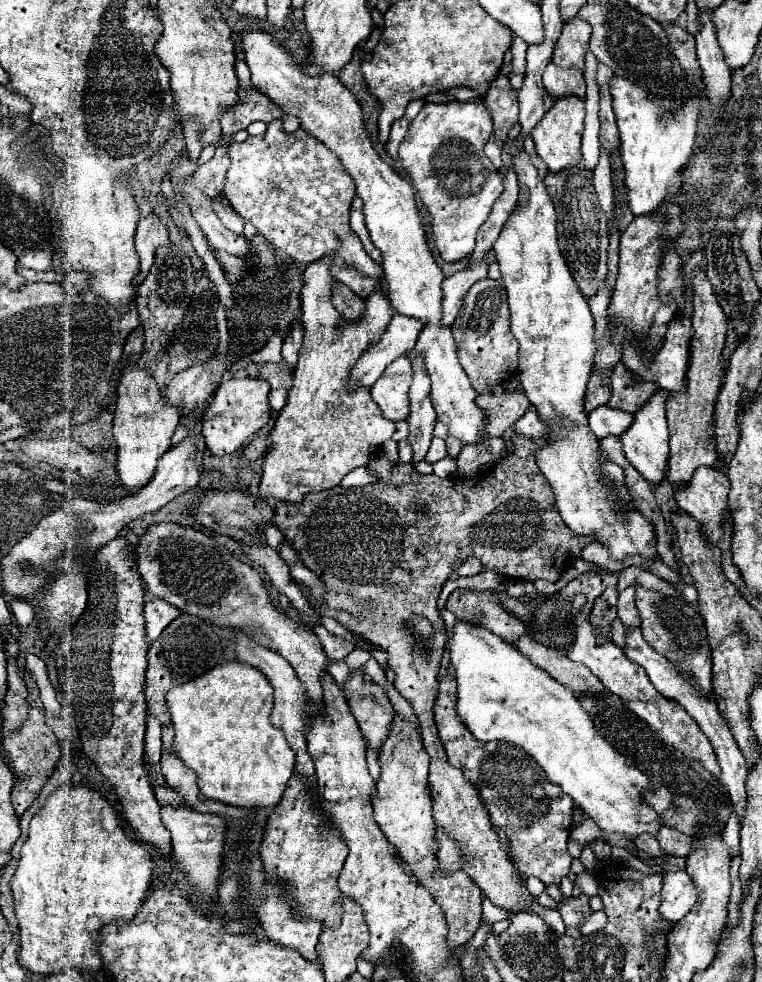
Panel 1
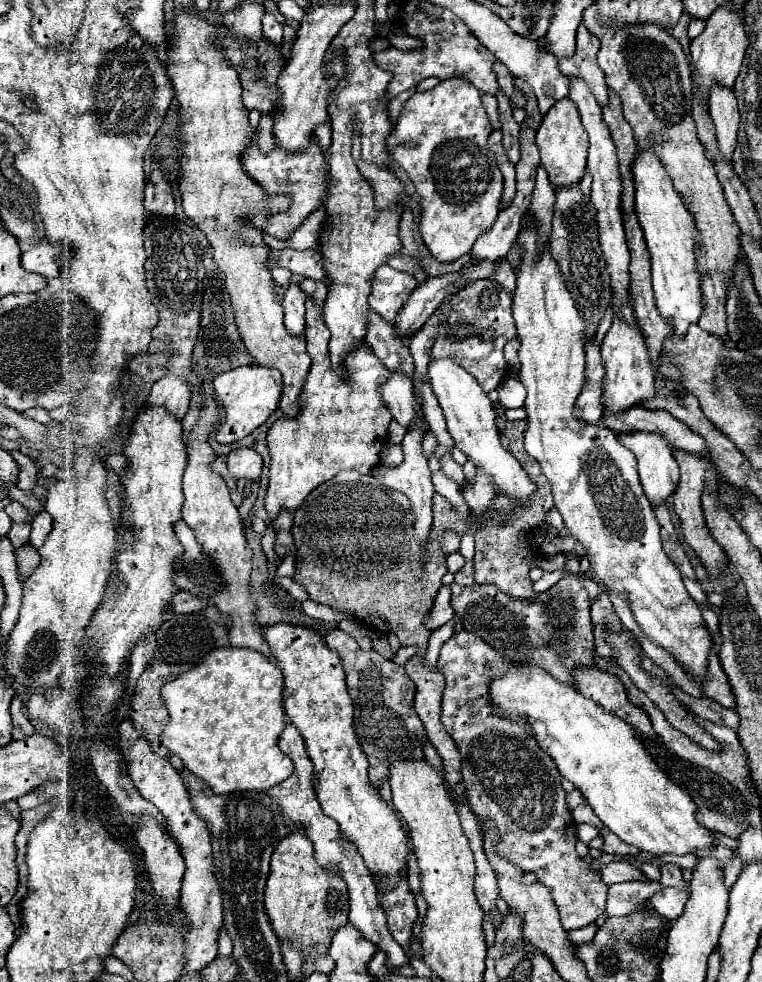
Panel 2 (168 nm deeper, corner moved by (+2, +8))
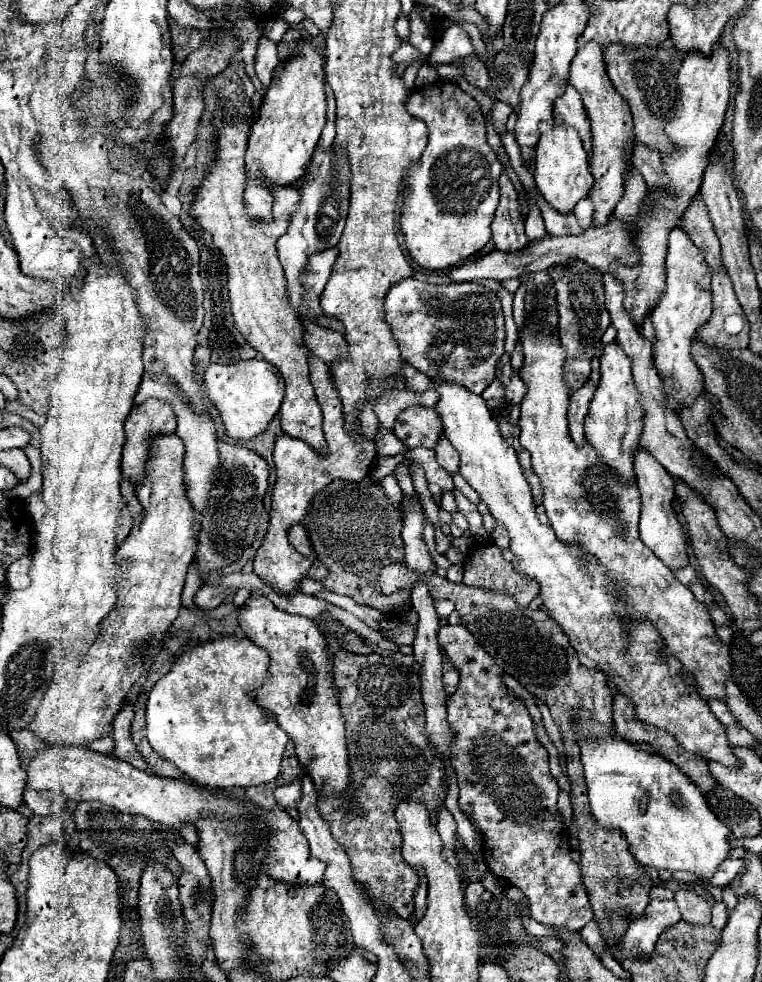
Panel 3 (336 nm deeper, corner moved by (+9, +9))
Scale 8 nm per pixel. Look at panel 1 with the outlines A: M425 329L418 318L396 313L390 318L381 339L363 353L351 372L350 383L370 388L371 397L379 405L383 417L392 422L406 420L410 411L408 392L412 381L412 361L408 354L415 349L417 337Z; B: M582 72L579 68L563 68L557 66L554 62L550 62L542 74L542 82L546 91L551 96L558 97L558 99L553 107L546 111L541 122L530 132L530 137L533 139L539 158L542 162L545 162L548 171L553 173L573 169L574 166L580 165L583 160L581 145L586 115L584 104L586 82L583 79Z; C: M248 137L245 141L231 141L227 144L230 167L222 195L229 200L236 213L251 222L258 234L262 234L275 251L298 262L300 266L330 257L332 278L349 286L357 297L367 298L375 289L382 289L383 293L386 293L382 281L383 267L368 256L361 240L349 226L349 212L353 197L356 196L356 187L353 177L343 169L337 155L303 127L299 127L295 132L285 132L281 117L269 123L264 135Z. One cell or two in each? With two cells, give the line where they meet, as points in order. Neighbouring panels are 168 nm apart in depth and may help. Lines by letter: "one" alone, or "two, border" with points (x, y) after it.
A: two, border (407, 357), (401, 356), (394, 360), (372, 384), (370, 389)
B: one
C: one

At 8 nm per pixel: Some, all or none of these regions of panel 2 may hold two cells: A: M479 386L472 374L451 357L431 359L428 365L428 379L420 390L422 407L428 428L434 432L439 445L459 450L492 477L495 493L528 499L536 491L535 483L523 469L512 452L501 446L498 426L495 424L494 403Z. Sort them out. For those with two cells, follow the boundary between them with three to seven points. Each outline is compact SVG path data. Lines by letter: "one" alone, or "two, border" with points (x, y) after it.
A: two, border (428, 378), (431, 390), (442, 410), (446, 429), (454, 445)

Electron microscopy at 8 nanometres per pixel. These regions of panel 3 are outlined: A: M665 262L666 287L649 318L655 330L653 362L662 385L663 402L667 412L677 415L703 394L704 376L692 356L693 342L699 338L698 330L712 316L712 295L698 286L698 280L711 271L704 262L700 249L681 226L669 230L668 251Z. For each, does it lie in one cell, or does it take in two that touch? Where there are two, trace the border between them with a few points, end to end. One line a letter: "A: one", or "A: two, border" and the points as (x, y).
A: one

